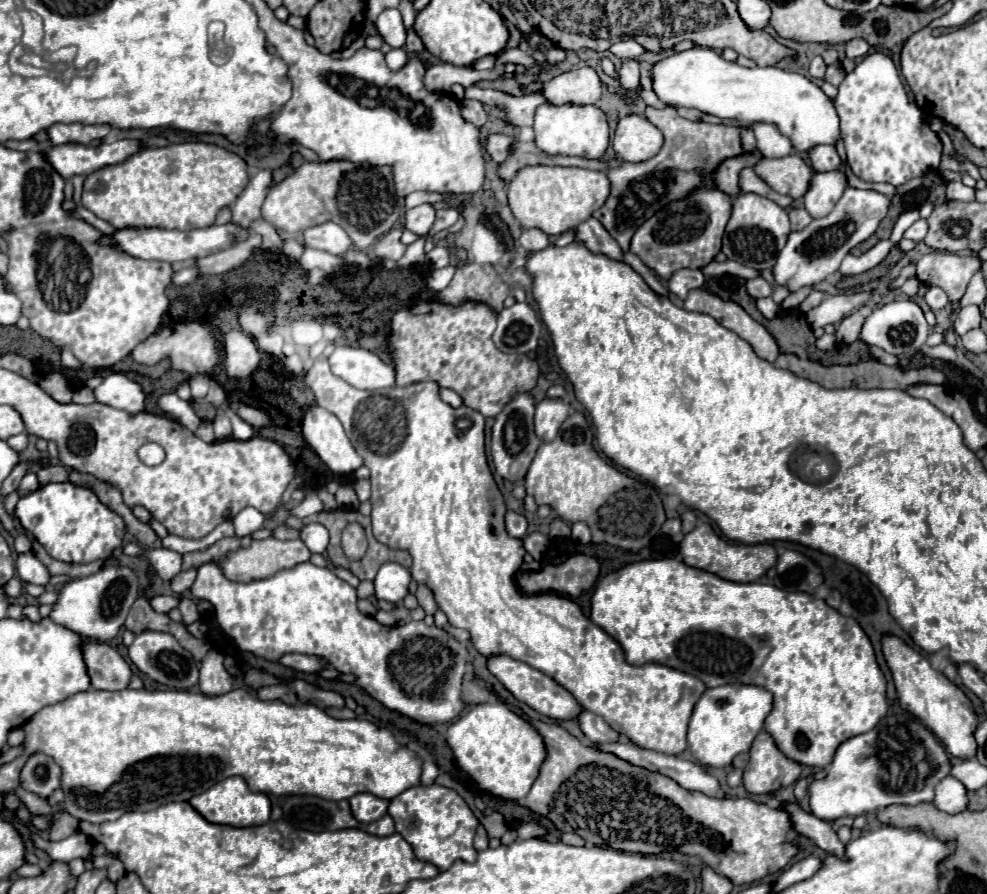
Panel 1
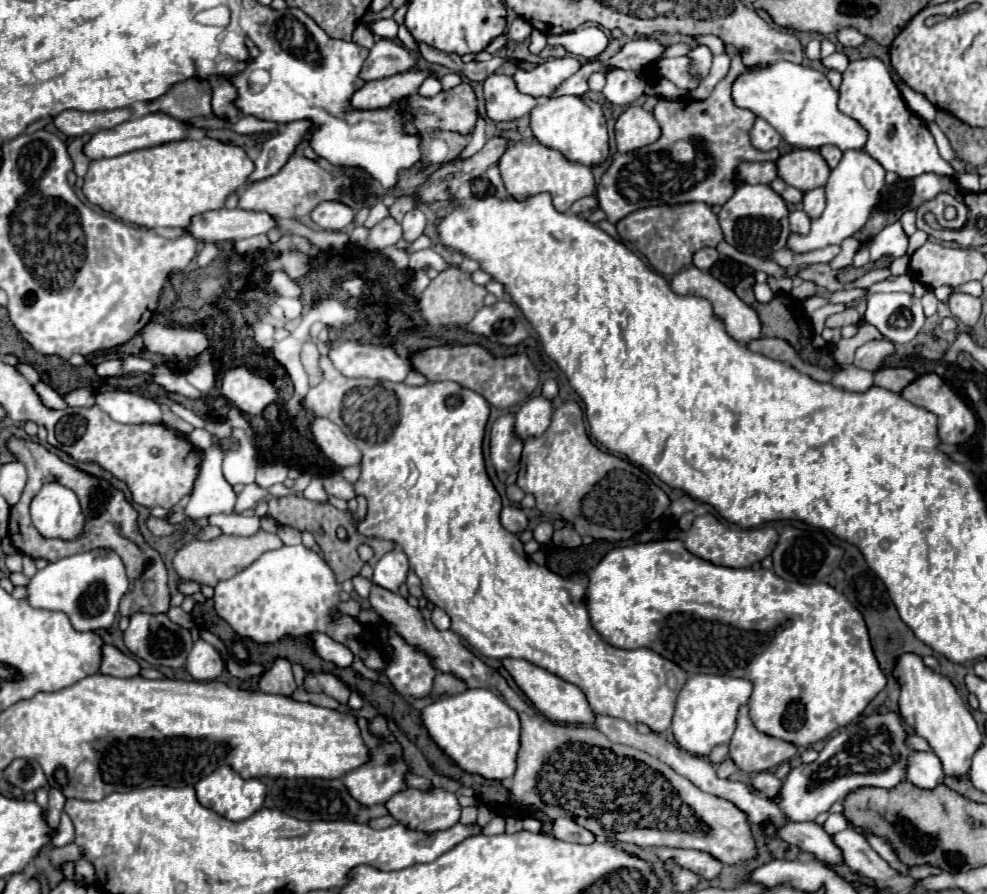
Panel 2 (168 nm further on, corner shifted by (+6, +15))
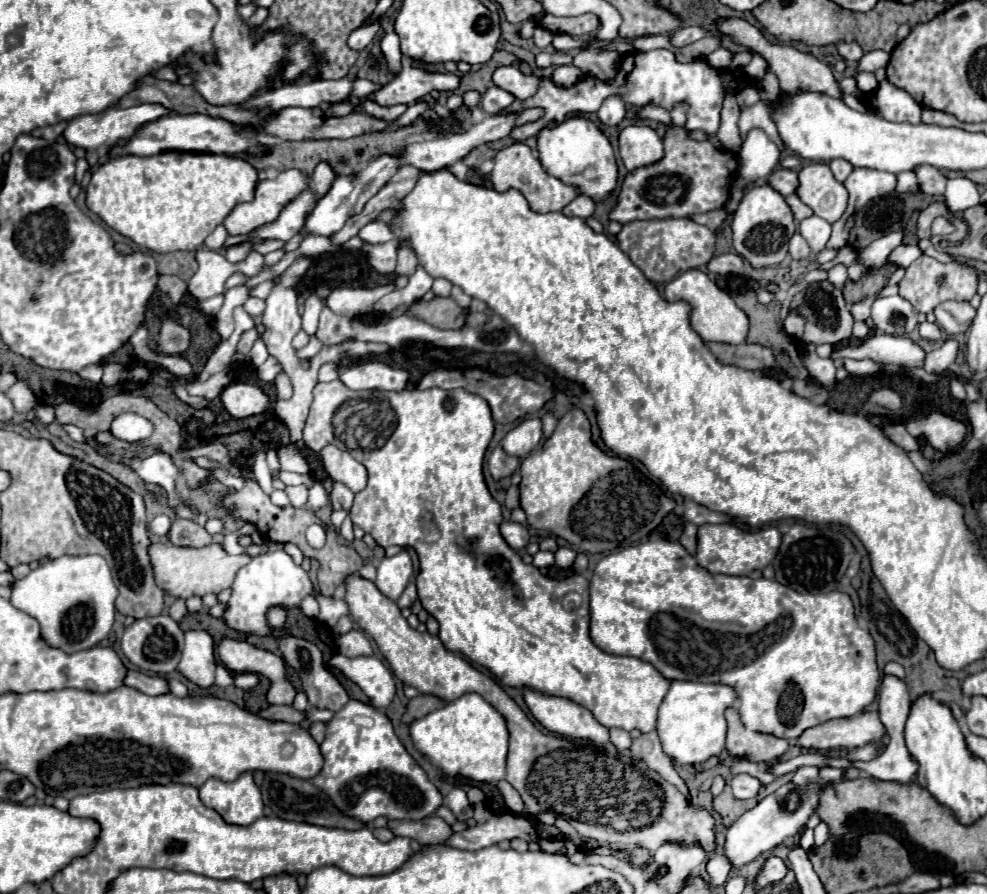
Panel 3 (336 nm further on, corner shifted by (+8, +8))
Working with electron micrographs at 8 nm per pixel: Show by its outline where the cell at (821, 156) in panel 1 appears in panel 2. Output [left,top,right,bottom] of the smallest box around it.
[820,145,842,169]

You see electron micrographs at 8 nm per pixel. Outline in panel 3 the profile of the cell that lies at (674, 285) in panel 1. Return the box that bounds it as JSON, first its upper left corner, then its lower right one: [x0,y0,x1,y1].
[708,254,744,274]

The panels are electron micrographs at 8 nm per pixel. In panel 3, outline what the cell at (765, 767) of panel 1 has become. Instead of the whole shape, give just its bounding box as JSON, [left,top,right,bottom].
[726,708,788,764]

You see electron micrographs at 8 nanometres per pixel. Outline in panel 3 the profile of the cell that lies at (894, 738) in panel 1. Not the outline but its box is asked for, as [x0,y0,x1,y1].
[726,780,826,868]

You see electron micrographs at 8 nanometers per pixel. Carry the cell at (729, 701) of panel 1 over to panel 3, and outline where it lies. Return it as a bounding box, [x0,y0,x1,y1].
[656,680,736,764]

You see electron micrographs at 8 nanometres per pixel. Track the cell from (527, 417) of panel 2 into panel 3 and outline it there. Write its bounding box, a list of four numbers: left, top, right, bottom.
[502,416,542,458]

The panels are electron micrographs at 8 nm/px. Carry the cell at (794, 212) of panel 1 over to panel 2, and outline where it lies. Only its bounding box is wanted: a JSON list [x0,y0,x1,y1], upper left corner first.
[790,211,810,233]

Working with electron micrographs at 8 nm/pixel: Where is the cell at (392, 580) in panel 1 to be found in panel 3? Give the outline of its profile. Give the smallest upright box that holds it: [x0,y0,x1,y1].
[376,552,414,600]

